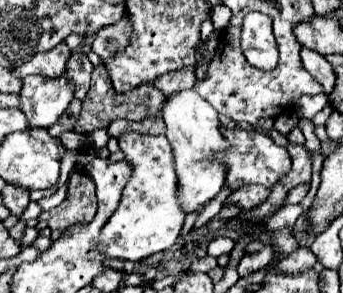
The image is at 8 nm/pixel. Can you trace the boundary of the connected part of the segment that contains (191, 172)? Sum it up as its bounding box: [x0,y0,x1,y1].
[161,89,227,213]

